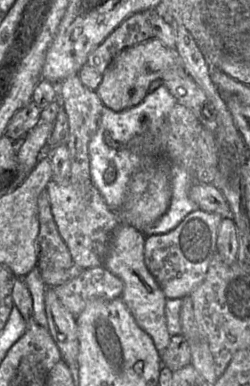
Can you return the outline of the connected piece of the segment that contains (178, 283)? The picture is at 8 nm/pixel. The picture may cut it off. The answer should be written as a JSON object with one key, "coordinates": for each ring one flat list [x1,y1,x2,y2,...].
{"coordinates":[[197,209,169,232,146,236,144,261,167,299,182,299,204,279,209,262,216,252,217,232,222,218,220,214]]}

